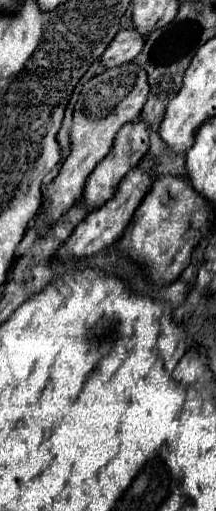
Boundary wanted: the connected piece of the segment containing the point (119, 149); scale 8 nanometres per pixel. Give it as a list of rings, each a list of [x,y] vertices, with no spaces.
[[[131,121],[131,123],[123,125],[115,137],[115,143],[113,143],[113,149],[109,151],[109,155],[93,169],[93,173],[87,179],[87,185],[85,185],[85,191],[81,197],[85,207],[91,207],[91,209],[101,207],[109,197],[113,197],[121,179],[127,175],[129,169],[137,167],[137,163],[143,159],[143,155],[147,151],[149,151],[149,127],[147,127],[147,123],[145,121]]]

